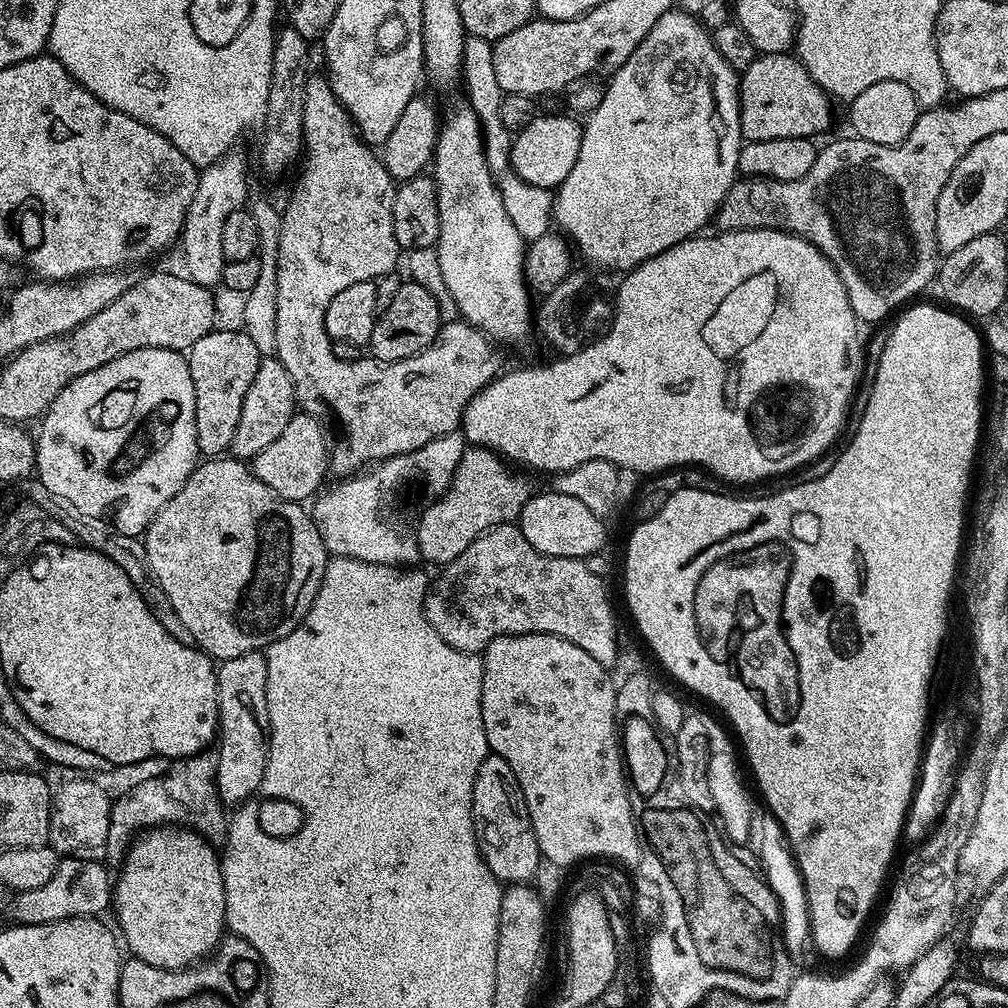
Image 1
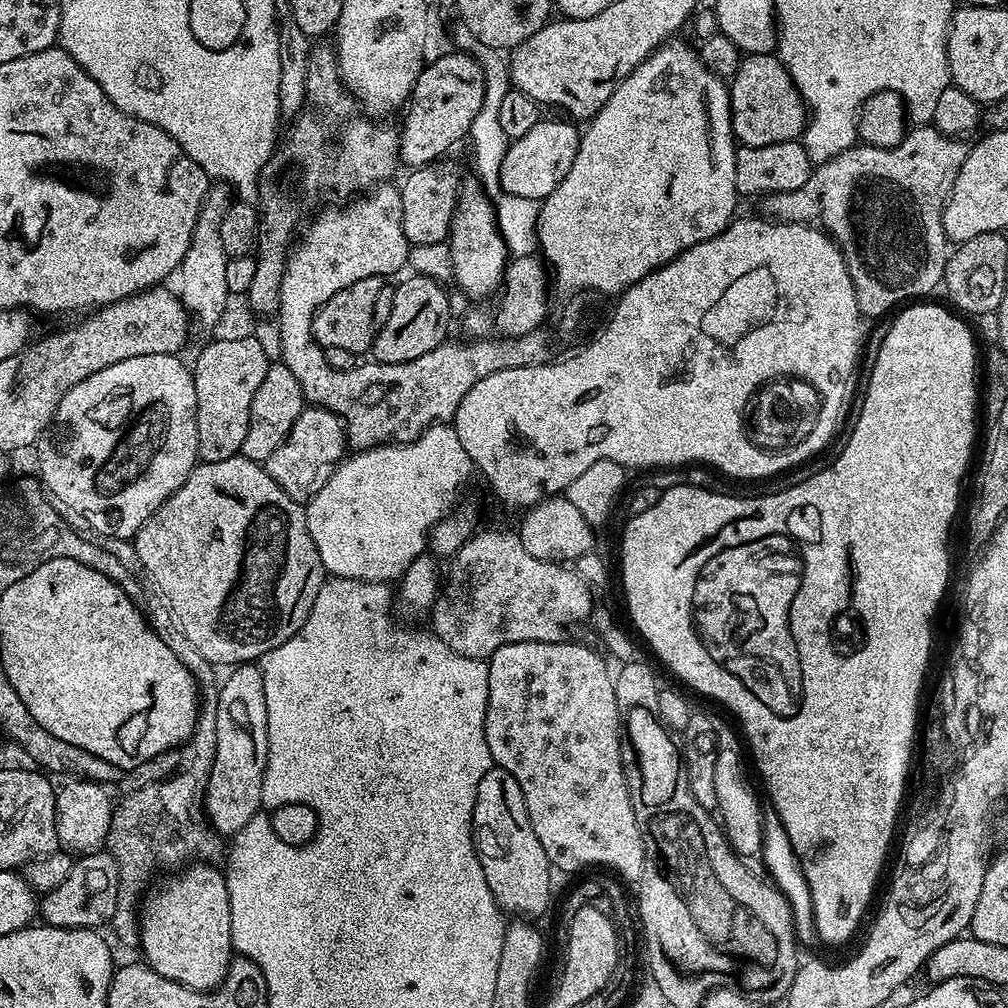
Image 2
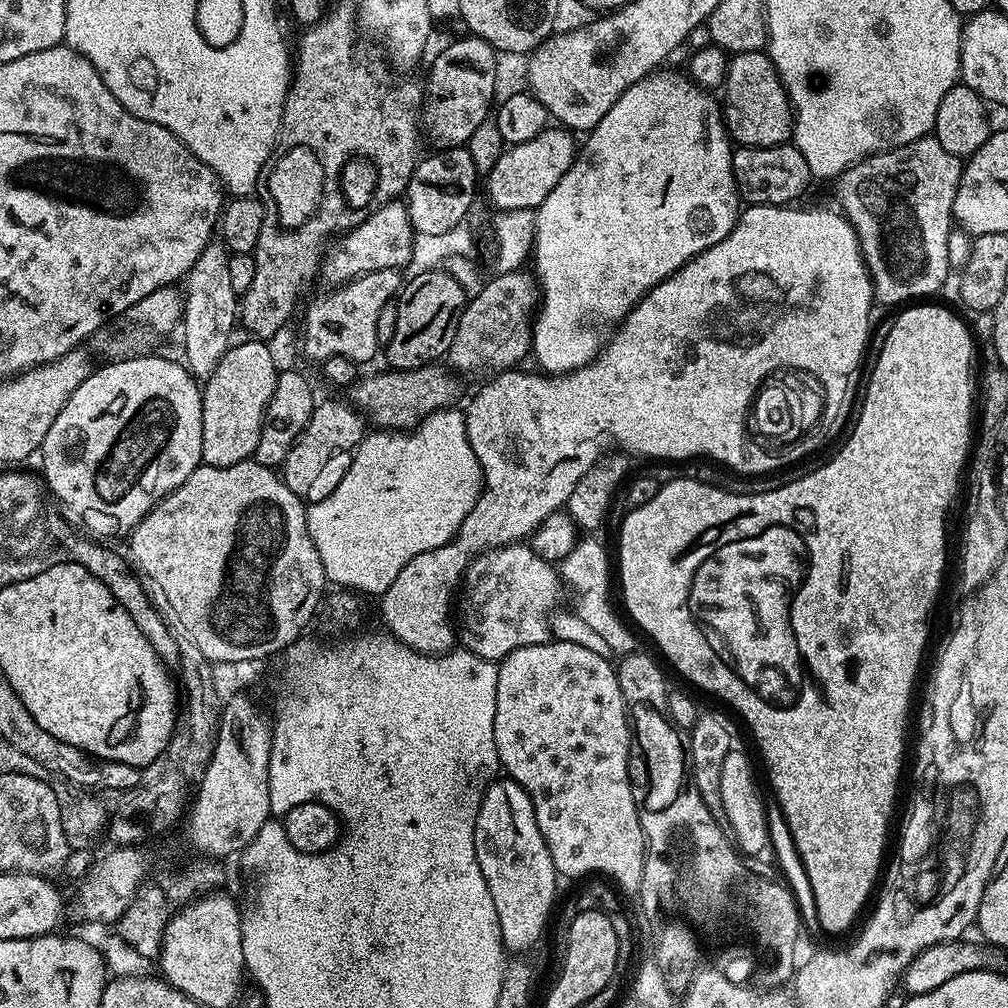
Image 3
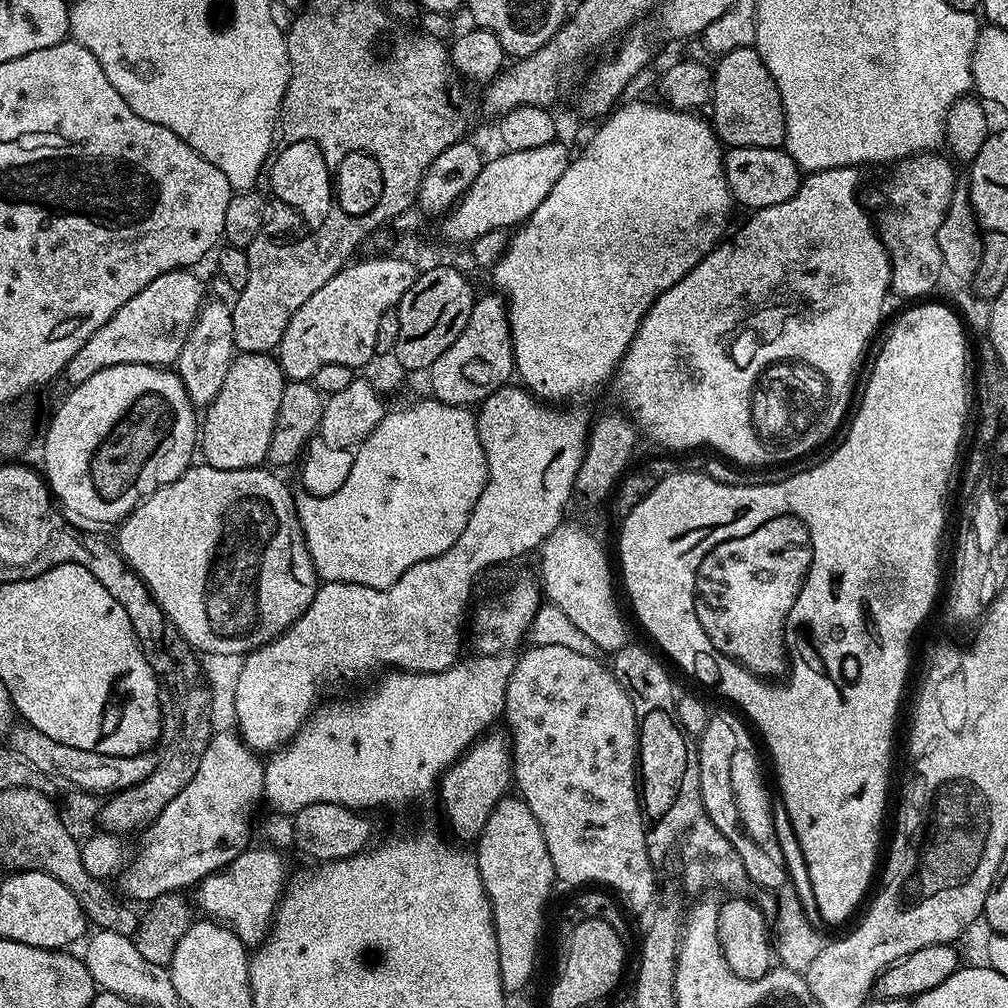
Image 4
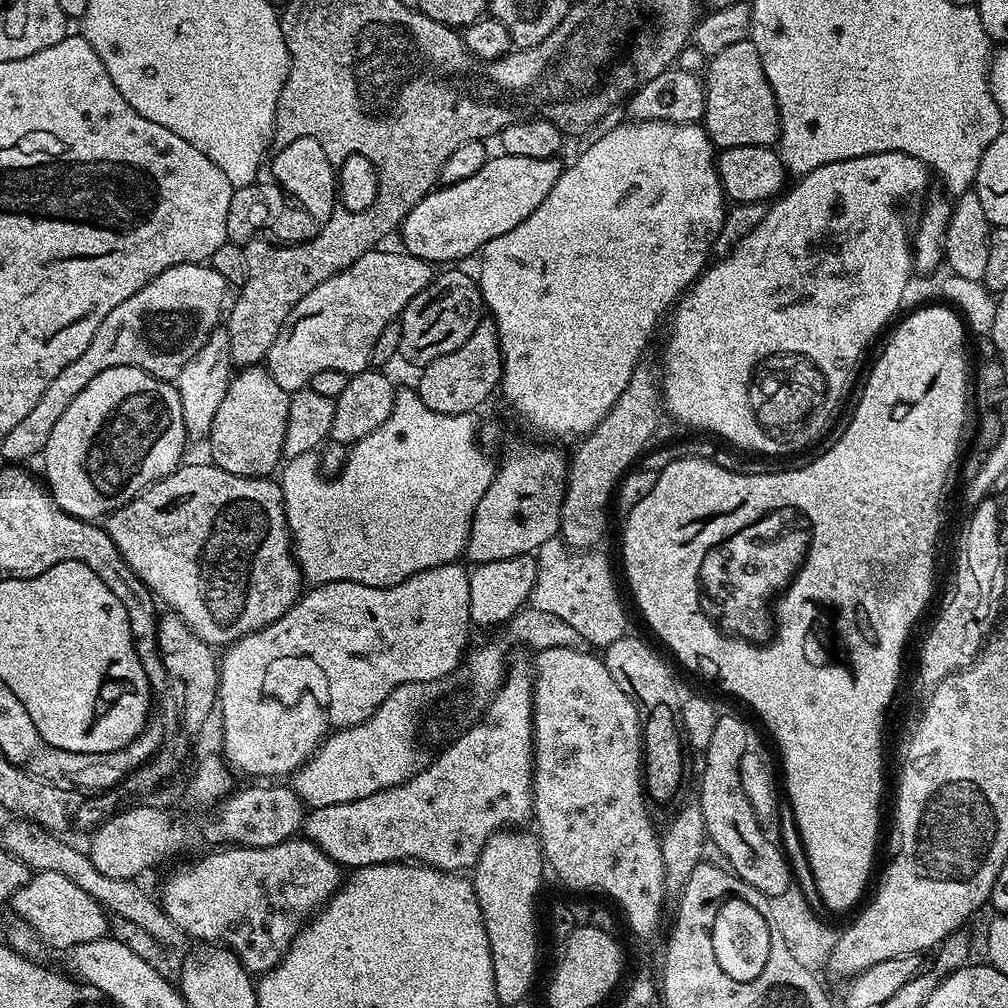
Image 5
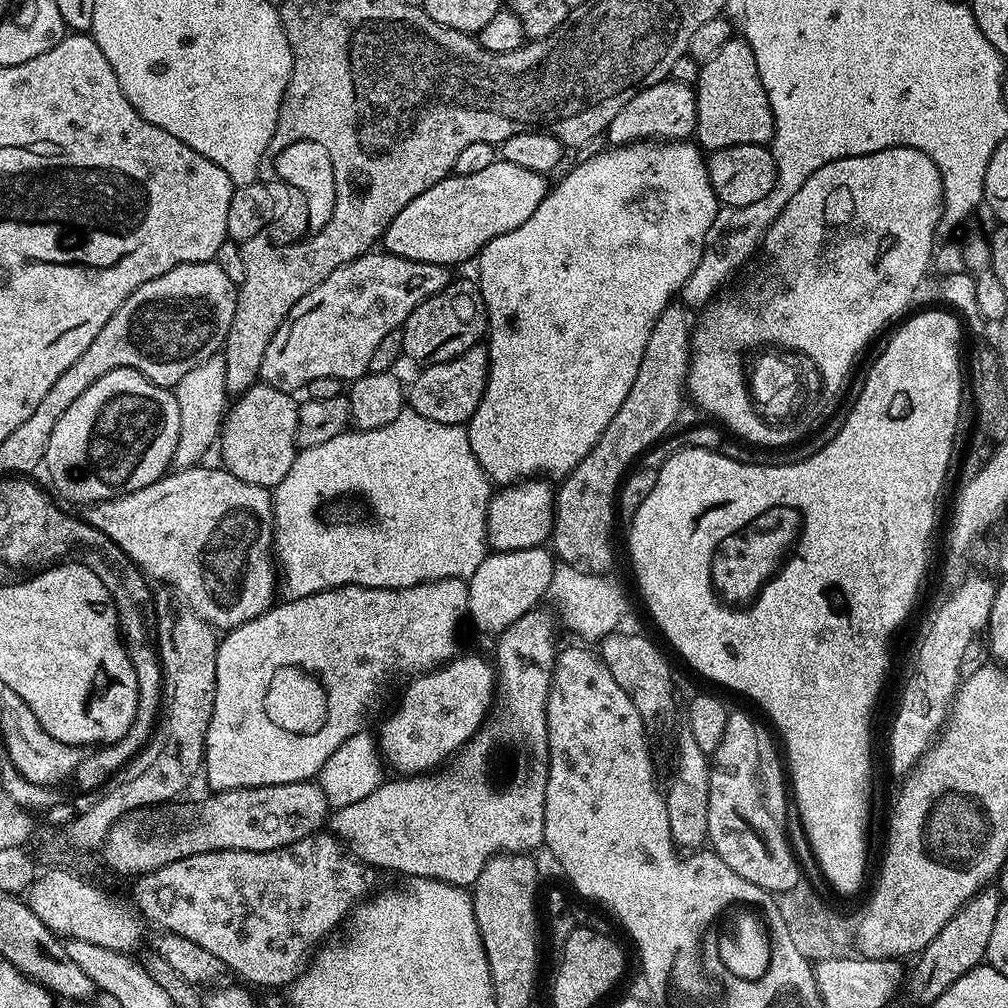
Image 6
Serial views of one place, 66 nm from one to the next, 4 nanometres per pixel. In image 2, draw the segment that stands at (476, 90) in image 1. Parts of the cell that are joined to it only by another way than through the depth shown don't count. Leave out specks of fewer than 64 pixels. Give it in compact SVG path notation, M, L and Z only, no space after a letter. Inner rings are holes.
M461 22L454 23L452 28L453 45L459 46L478 62L478 66L484 75L484 93L482 94L482 106L478 114L474 114L474 122L470 126L468 136L472 140L472 164L476 167L475 179L484 189L487 197L496 210L496 225L504 239L504 245L509 257L531 256L538 248L538 229L540 227L541 201L530 198L518 198L518 194L510 194L503 191L500 186L502 174L502 158L506 154L510 143L508 136L502 134L502 125L498 122L498 113L502 107L502 98L510 91L510 77L508 74L508 60L505 53L498 49L492 49L480 42Z

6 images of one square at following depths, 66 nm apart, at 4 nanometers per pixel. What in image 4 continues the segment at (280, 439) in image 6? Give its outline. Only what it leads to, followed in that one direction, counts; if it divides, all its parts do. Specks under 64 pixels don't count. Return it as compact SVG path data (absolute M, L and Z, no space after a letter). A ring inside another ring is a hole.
M267 352L239 353L226 370L226 378L223 379L222 388L218 390L214 402L208 405L202 416L202 431L198 436L198 448L201 453L204 451L203 463L218 470L261 467L268 458L270 438L274 434L274 422L278 418L278 406L282 402L282 390L285 383L286 377L275 355Z

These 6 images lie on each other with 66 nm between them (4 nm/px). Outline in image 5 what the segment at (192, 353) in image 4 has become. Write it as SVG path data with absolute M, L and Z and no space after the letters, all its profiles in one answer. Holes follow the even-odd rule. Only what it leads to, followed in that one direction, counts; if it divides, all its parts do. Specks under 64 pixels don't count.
M214 331L202 348L194 354L194 358L186 362L186 366L182 366L174 381L182 402L182 422L186 426L189 441L207 441L210 426L214 426L214 414L218 414L218 406L222 398L226 398L226 390L233 375L234 365L227 331Z

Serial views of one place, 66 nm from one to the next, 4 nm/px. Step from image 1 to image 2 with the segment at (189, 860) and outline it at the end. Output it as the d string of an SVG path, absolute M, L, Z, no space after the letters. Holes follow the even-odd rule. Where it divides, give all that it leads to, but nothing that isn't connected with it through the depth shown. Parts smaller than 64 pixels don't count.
M192 862L177 876L172 876L160 892L152 896L148 905L143 905L139 913L139 951L144 951L143 959L162 978L170 978L179 984L206 992L220 987L234 959L232 935L230 934L230 898L226 890L223 871L219 867L203 862Z

